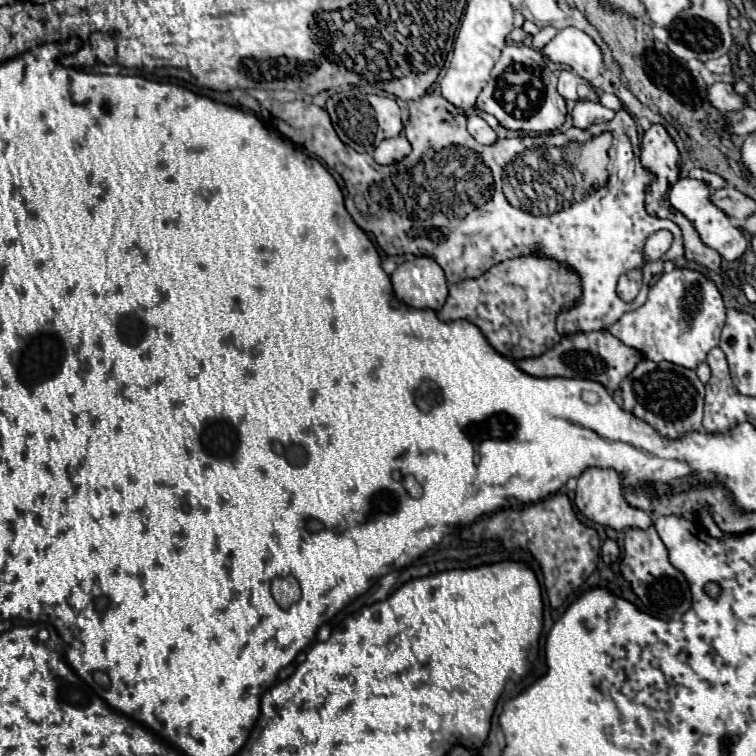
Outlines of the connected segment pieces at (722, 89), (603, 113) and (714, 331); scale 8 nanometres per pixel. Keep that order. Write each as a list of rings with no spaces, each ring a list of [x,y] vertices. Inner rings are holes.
[[[730,83],[710,85],[708,99],[720,111],[740,111],[746,105],[746,99],[742,95],[738,95]]]
[[[578,101],[576,107],[572,109],[574,127],[578,127],[578,129],[586,129],[590,125],[606,123],[606,121],[614,119],[614,115],[616,115],[616,111],[606,109],[600,103],[594,103],[594,101]]]
[[[676,267],[660,275],[658,283],[650,289],[648,301],[638,311],[622,315],[608,331],[650,361],[670,361],[686,369],[696,369],[718,345],[724,319],[726,307],[716,283],[698,271]]]

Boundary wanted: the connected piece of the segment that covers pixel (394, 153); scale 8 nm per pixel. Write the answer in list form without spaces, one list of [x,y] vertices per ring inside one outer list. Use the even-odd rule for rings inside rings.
[[[398,135],[398,137],[392,137],[392,139],[384,139],[376,147],[374,159],[380,165],[392,165],[392,163],[398,163],[400,159],[404,159],[408,153],[410,153],[408,139],[404,135]]]

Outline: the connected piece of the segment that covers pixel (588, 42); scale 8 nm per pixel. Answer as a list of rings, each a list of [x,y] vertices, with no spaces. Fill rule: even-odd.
[[[566,27],[542,49],[542,55],[550,57],[554,63],[572,67],[582,79],[592,81],[604,73],[602,49],[594,43],[590,35],[580,29]]]

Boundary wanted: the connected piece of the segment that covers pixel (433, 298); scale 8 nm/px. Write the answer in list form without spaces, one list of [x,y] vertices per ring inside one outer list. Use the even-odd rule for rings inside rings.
[[[416,257],[412,261],[406,261],[404,265],[400,265],[394,275],[392,275],[392,285],[394,285],[394,293],[400,301],[404,301],[406,305],[410,307],[416,307],[416,309],[434,309],[434,311],[440,311],[446,297],[448,297],[448,285],[446,285],[446,277],[444,277],[444,271],[442,267],[430,259],[430,257]]]

